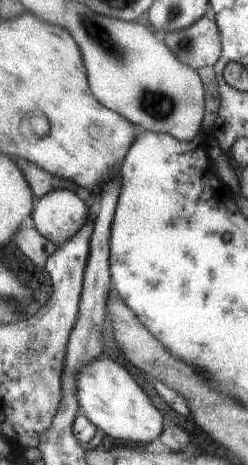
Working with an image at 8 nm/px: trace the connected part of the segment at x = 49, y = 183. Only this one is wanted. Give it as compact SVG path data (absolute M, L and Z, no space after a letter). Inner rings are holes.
M17 158L17 160L18 165L20 165L24 175L26 175L26 179L29 179L29 182L32 184L38 199L46 197L46 195L57 189L74 189L83 192L83 188L78 183L70 181L70 179L64 179L64 177L58 177L54 173L48 173L48 171L40 169L38 165L28 161L28 159Z

